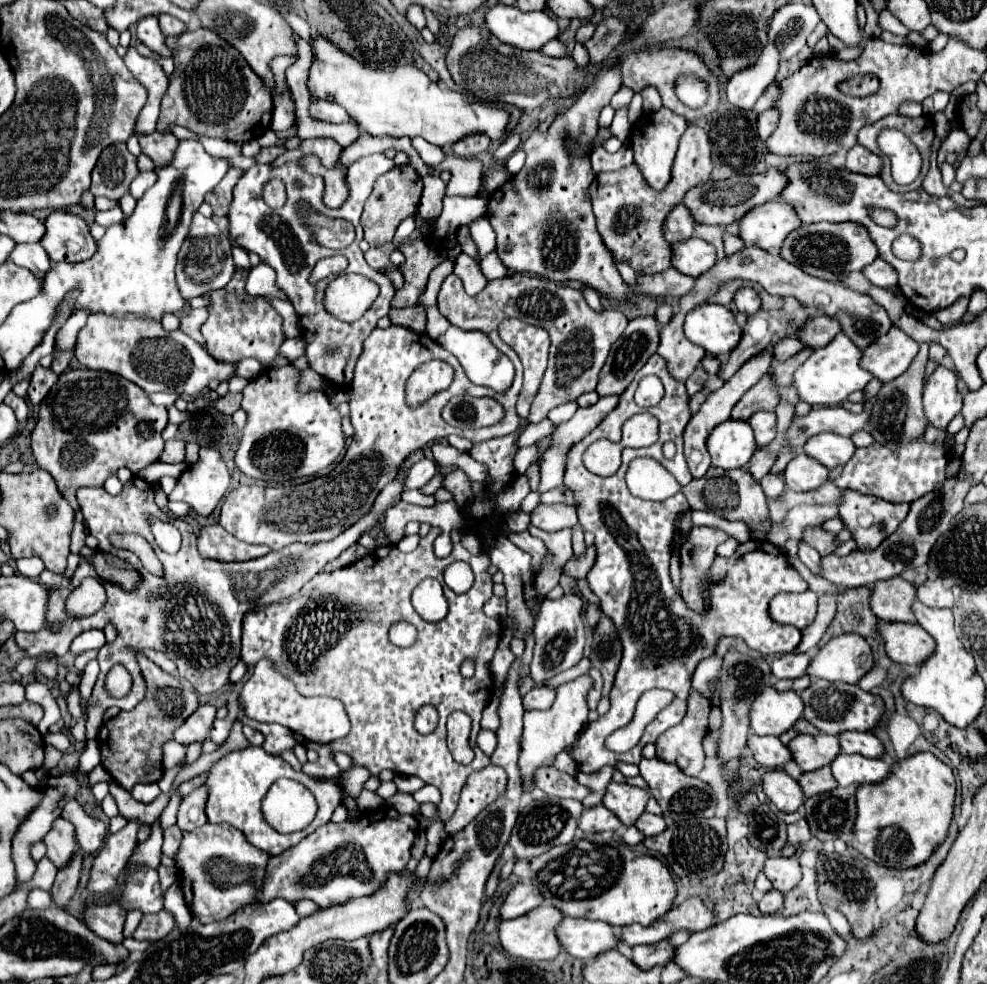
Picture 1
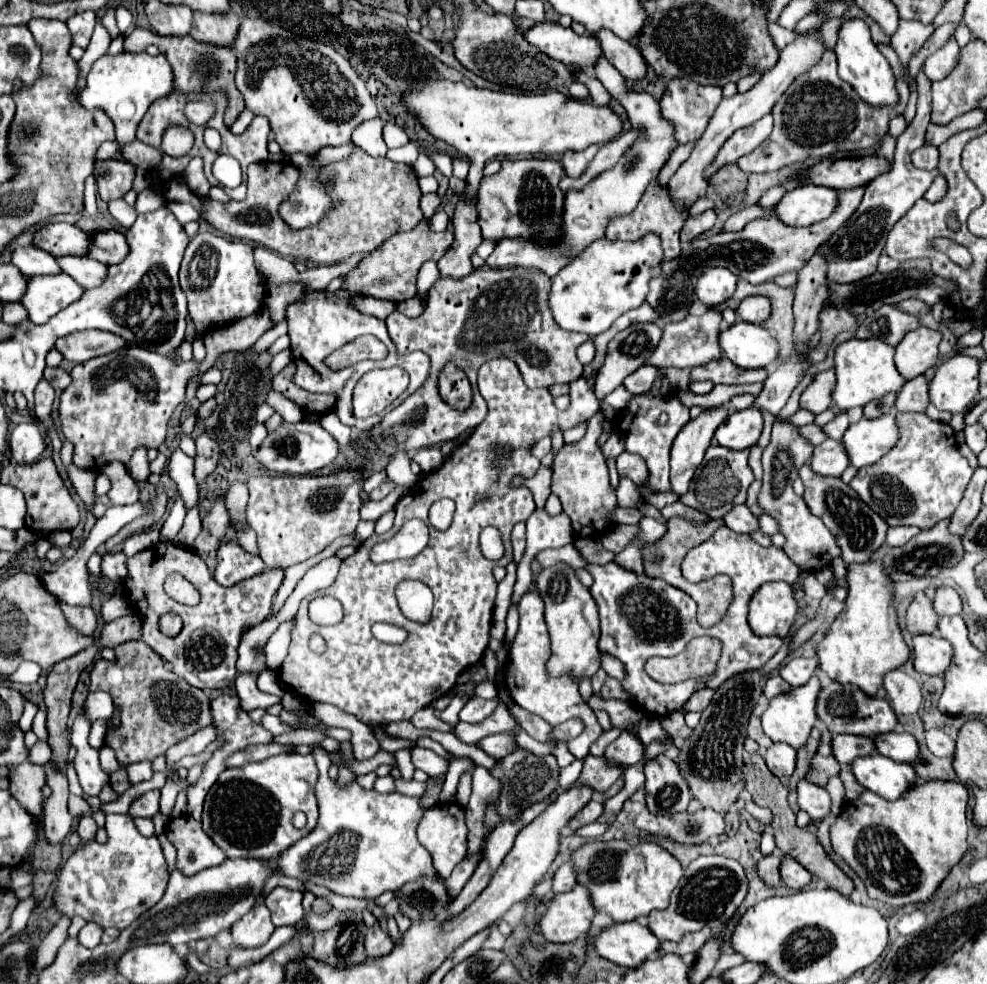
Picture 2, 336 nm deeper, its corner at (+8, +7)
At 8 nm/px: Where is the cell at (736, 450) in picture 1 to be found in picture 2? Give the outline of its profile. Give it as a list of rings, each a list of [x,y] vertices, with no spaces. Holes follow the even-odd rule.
[[[757,408],[733,412],[715,432],[721,446],[731,450],[745,450],[757,444],[763,430],[763,416]]]

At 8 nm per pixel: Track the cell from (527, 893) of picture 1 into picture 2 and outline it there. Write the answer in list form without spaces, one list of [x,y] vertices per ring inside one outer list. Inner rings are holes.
[[[571,862],[563,864],[551,878],[553,884],[553,892],[561,894],[561,892],[571,892],[577,886],[577,874],[575,874],[575,866],[571,866]]]

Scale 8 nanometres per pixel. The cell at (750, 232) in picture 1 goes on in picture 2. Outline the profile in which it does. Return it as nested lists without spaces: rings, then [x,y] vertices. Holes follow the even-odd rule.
[[[805,184],[789,190],[775,206],[779,220],[787,226],[811,226],[829,218],[839,202],[839,190]]]

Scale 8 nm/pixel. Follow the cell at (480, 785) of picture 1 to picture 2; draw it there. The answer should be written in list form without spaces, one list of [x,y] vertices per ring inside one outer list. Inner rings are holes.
[[[449,802],[449,804],[435,804],[431,806],[417,828],[417,838],[423,844],[423,848],[431,854],[435,870],[441,874],[441,878],[449,878],[453,868],[465,858],[467,854],[467,826],[465,826],[465,812],[463,806]]]

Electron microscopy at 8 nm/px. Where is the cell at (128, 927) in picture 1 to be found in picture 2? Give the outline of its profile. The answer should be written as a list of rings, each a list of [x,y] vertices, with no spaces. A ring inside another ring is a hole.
[[[89,922],[83,926],[83,930],[79,932],[79,942],[87,948],[95,948],[99,942],[101,942],[101,934],[103,934],[103,928]]]

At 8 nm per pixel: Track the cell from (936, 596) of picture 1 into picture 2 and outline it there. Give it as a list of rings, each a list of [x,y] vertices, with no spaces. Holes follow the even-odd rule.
[[[937,588],[935,594],[935,610],[939,616],[955,616],[955,614],[963,614],[963,602],[961,596],[957,594],[957,590],[953,588]]]

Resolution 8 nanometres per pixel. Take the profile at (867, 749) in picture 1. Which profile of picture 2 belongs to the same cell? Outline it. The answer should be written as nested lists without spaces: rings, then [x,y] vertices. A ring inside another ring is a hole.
[[[907,732],[879,734],[875,738],[875,744],[877,744],[879,754],[883,754],[895,762],[915,762],[915,758],[919,756],[919,744]]]

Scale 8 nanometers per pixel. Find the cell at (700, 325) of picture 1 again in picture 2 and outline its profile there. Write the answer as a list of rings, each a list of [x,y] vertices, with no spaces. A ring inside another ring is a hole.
[[[739,322],[719,334],[723,354],[739,368],[767,368],[779,356],[777,340],[757,324]]]

